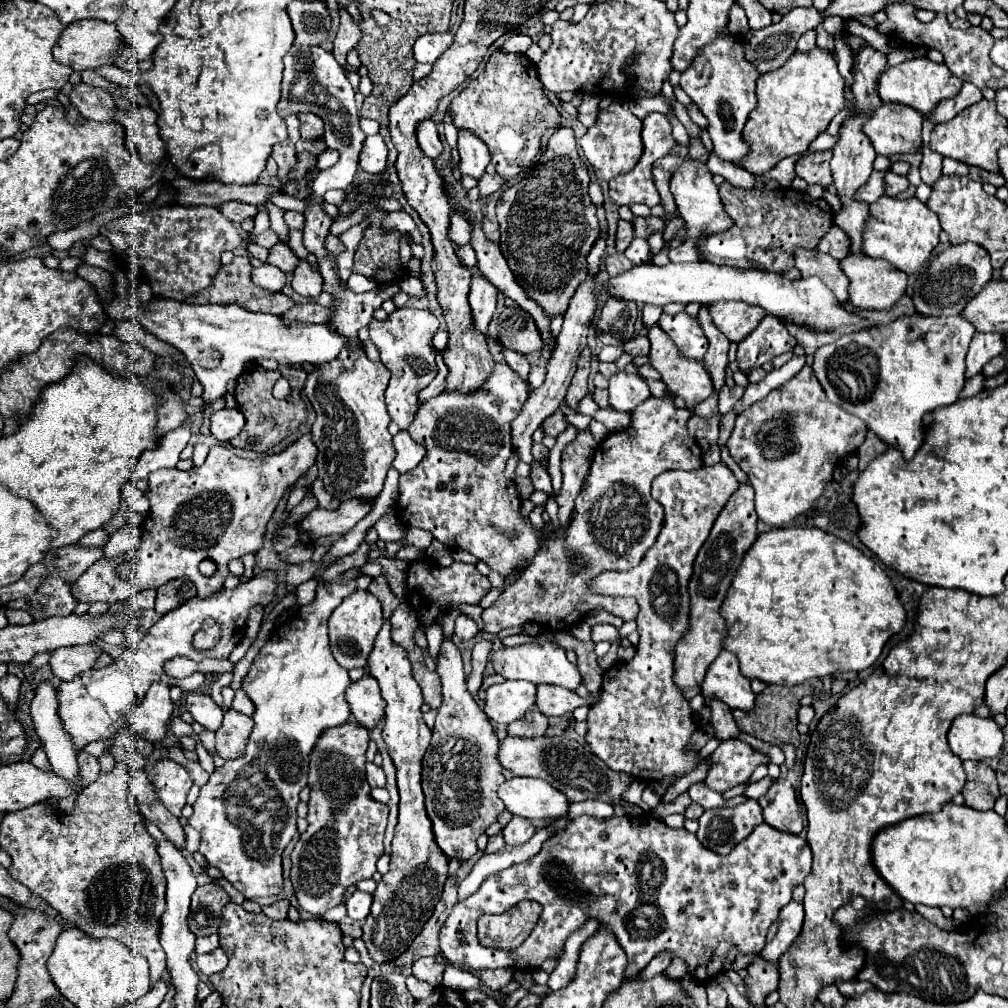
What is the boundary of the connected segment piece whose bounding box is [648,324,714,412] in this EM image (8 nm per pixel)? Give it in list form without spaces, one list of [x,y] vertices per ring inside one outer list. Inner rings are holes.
[[[654,324],[648,332],[648,338],[652,342],[652,350],[650,350],[650,364],[656,366],[656,370],[662,374],[662,380],[668,384],[668,388],[686,400],[686,408],[692,412],[696,404],[700,404],[702,400],[706,400],[712,392],[714,392],[714,386],[712,386],[712,380],[708,376],[708,372],[704,370],[704,364],[702,362],[692,362],[692,360],[686,360],[684,356],[680,356],[676,344],[672,344],[670,336],[658,328],[658,324]]]

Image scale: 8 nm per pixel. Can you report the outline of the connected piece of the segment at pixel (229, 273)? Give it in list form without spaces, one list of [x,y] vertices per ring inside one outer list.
[[[234,256],[234,260],[230,264],[222,264],[218,274],[214,276],[212,284],[200,292],[200,296],[194,298],[194,302],[198,304],[228,304],[228,302],[236,302],[242,308],[248,308],[250,312],[264,312],[264,314],[284,314],[288,312],[294,302],[282,294],[282,292],[268,292],[264,288],[258,288],[252,282],[252,264],[248,256]]]

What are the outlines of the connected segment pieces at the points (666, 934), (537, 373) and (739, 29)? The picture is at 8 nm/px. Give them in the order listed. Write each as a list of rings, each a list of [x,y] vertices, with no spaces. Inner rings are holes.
[[[650,814],[612,816],[608,820],[580,816],[562,832],[548,838],[536,856],[486,878],[476,894],[458,902],[440,930],[440,950],[452,964],[460,964],[470,970],[536,970],[548,958],[558,960],[564,954],[564,944],[570,934],[574,934],[584,922],[596,920],[616,936],[618,944],[626,952],[626,980],[636,978],[636,974],[640,974],[654,956],[668,952],[688,964],[690,976],[698,982],[708,982],[724,972],[730,948],[736,948],[738,954],[760,954],[766,946],[770,926],[776,922],[780,908],[792,900],[792,890],[802,884],[804,876],[810,872],[810,864],[812,852],[804,838],[776,830],[768,824],[756,826],[748,840],[742,840],[730,854],[722,856],[700,844],[700,840],[688,830],[668,828]],[[642,876],[646,878],[646,888],[642,888]],[[642,890],[650,890],[652,896],[646,898]],[[520,900],[536,900],[542,904],[540,920],[526,942],[512,952],[482,946],[478,942],[476,928],[478,918],[484,914],[502,914]]]
[[[532,366],[532,372],[528,376],[528,384],[530,388],[540,388],[544,384],[544,366]]]
[[[734,4],[734,6],[732,6],[732,12],[730,12],[728,32],[730,32],[732,36],[742,36],[742,34],[746,34],[748,30],[750,30],[750,26],[748,26],[748,20],[746,20],[744,10],[742,10],[738,4]]]

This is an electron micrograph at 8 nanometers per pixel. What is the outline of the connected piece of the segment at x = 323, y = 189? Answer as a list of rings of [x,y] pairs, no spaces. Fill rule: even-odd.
[[[320,46],[312,48],[290,48],[288,56],[284,56],[284,80],[282,80],[282,98],[278,102],[278,114],[284,118],[286,114],[312,112],[324,120],[324,142],[330,148],[340,150],[340,160],[330,168],[318,172],[312,184],[312,196],[322,198],[328,190],[352,184],[354,174],[358,170],[358,154],[364,144],[364,132],[358,126],[358,108],[354,100],[354,88],[348,82],[344,68],[334,60],[332,52],[326,52]]]

